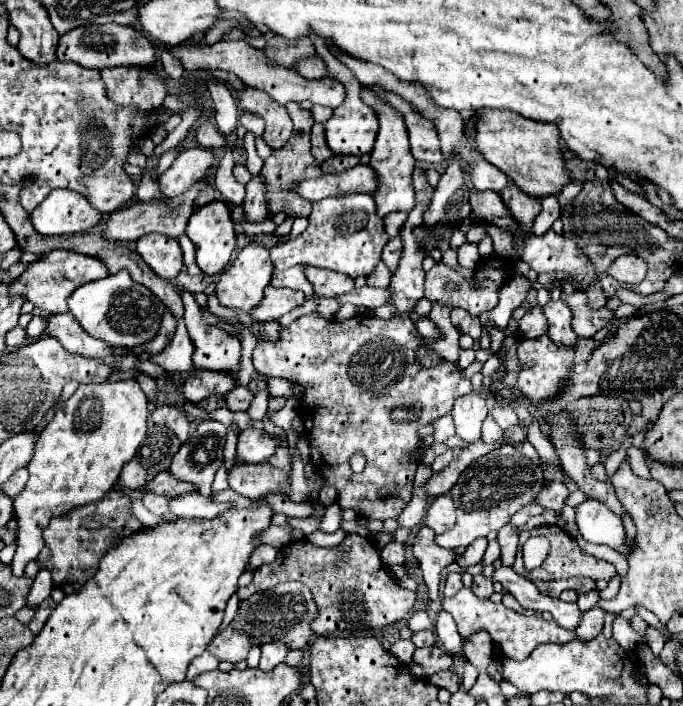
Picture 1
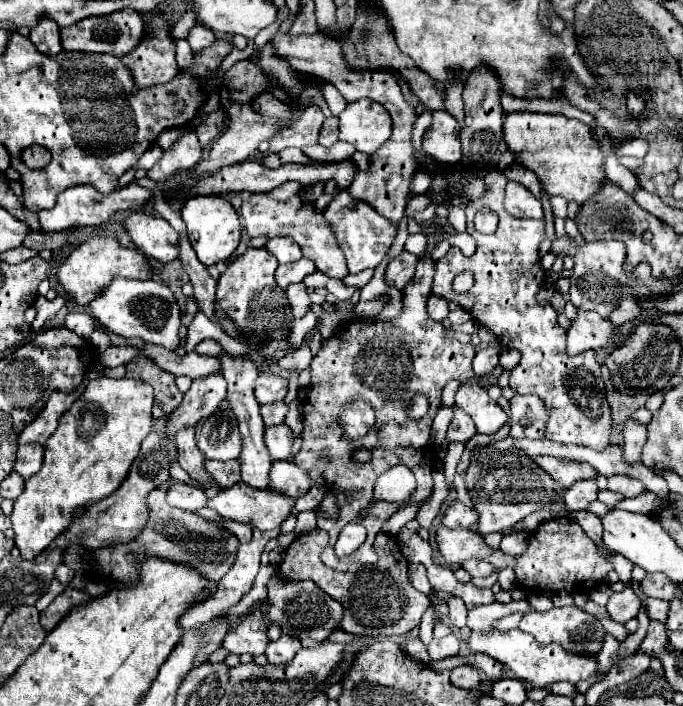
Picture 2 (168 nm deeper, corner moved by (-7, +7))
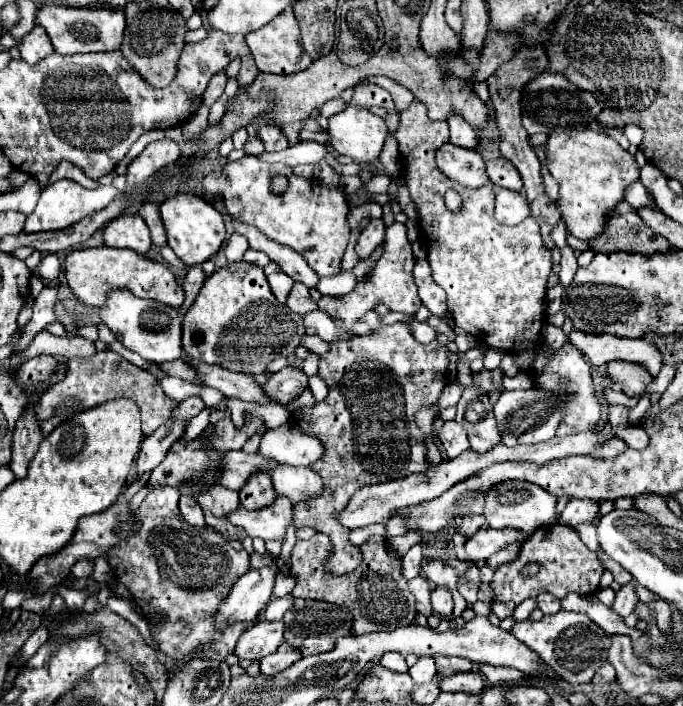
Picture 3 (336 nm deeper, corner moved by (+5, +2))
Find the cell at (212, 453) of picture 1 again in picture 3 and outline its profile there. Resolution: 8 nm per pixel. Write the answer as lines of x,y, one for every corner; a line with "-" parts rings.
247,412
246,420
241,429
236,429
230,415
228,417
220,417
216,421
216,425
212,425
212,429
206,435
206,449
212,451
240,451
242,445
246,443
256,431
266,431
262,421

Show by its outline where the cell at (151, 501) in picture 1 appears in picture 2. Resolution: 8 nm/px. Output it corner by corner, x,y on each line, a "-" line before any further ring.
172,484
168,488
168,504
176,506
176,508
182,508
182,510
190,510
190,512
196,512
200,508
206,506
206,494
200,492
200,488
194,488
194,486
188,486
188,484

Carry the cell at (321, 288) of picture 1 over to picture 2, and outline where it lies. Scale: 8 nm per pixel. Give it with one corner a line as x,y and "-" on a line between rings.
252,194
248,202
240,208
244,228
248,236
290,236
296,240
304,252
306,258
310,258
316,268
332,278
344,278
348,274
348,266
344,264
344,254
340,252
340,246
336,244
336,236
332,236
332,228
328,228
328,222
324,220
322,210
314,206
314,202
304,202
300,196
292,196
286,202
274,200
268,194

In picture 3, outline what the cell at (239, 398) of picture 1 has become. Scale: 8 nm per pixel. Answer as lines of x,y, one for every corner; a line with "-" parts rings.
286,367
286,369
270,375
260,387
270,401
276,401
280,405
288,405
292,397
296,397
304,391
306,381
308,381
308,377
302,371

